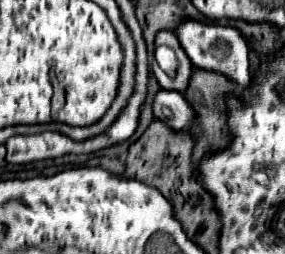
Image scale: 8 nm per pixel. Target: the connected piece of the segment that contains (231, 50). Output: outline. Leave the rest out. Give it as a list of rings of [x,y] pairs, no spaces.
[[[186,20],[186,22],[182,22],[182,28],[178,28],[176,36],[196,68],[208,70],[208,72],[218,72],[242,88],[250,86],[250,82],[252,82],[252,78],[250,78],[252,76],[252,72],[250,72],[250,48],[248,48],[244,36],[236,28],[208,26],[208,24]]]

